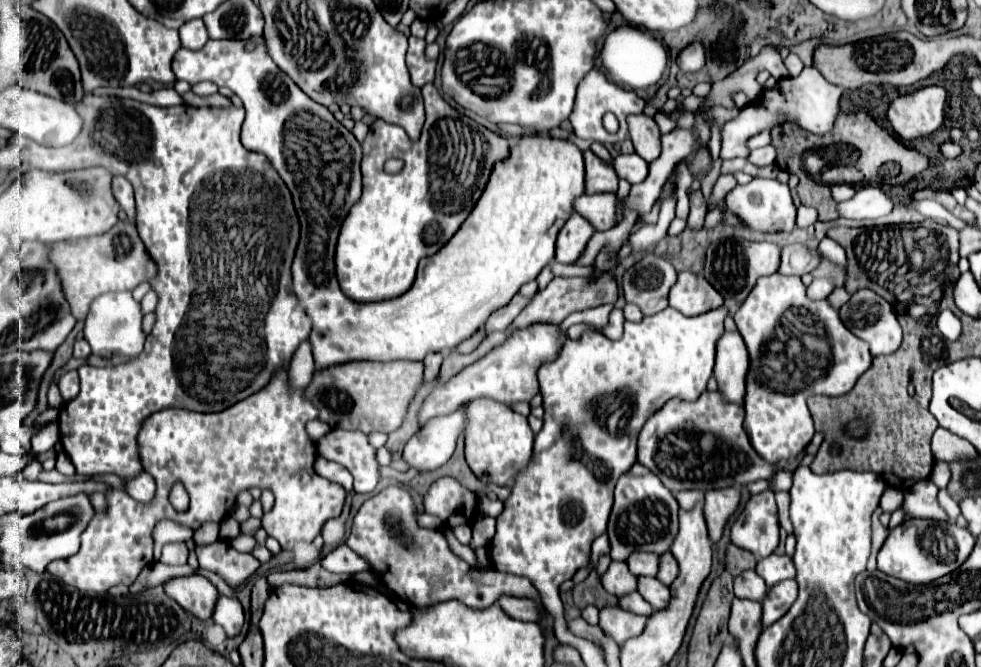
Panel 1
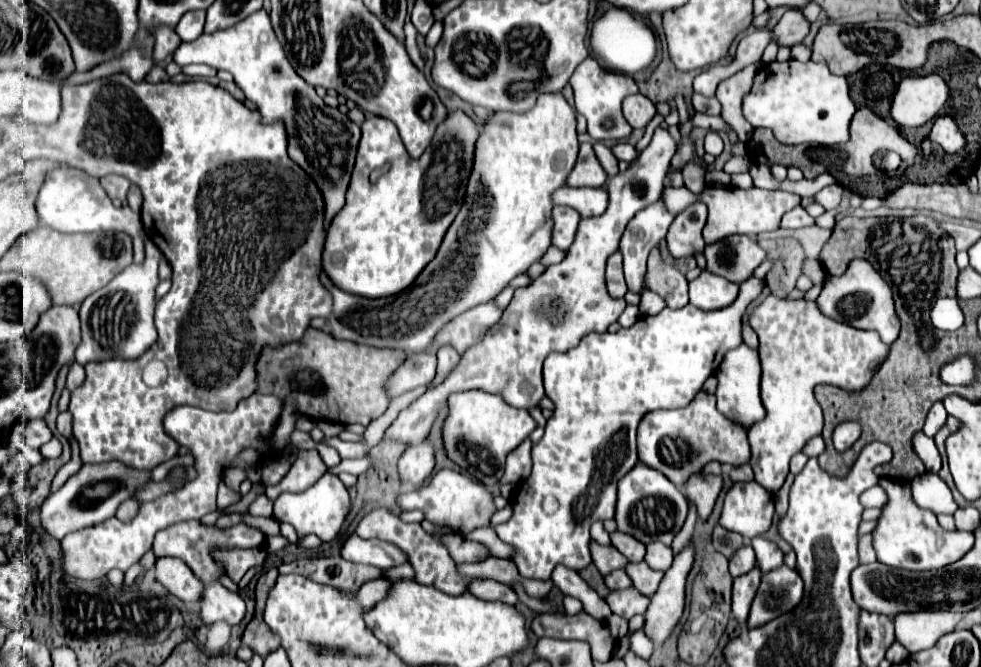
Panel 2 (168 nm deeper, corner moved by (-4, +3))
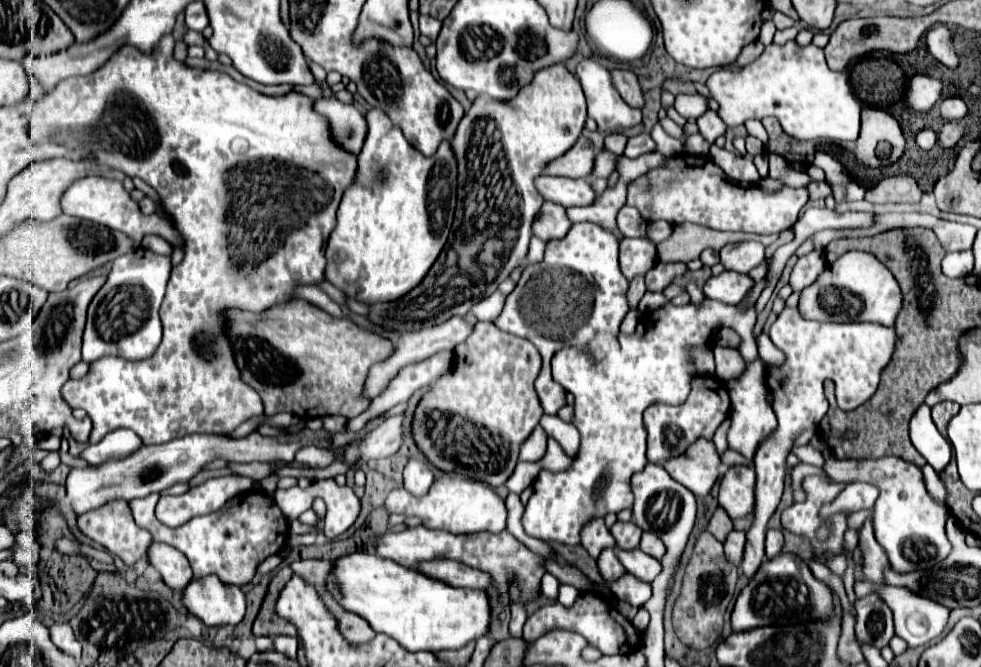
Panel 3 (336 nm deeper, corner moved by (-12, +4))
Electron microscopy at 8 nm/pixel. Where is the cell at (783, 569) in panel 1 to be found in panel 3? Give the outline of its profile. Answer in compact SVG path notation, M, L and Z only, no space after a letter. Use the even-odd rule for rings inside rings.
M768 530L766 532L766 556L768 558L776 558L782 552L784 546L784 538L780 530Z

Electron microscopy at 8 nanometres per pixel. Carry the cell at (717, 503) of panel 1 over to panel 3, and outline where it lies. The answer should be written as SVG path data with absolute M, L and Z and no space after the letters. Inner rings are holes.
M696 442L684 458L676 458L676 462L668 462L664 466L668 474L686 486L694 496L708 496L712 486L720 476L720 456L714 448L714 442Z

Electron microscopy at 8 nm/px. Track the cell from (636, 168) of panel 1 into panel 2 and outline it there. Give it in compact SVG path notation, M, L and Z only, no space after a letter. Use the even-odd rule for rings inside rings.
M616 143L616 145L612 147L612 153L616 155L616 159L626 161L626 163L630 163L630 161L636 157L636 149L634 149L634 145L630 145L630 143Z

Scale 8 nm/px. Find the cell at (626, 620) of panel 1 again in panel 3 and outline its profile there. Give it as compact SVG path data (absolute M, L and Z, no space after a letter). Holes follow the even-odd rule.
M624 574L624 578L618 578L616 582L610 582L610 590L618 600L628 602L636 608L640 608L652 596L650 584L642 584L638 578L632 578L630 574Z

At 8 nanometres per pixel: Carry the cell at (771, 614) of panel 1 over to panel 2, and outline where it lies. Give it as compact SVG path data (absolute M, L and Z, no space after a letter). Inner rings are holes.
M780 565L776 571L762 575L760 587L752 599L752 611L748 613L748 629L760 627L796 607L804 595L804 583L798 571Z

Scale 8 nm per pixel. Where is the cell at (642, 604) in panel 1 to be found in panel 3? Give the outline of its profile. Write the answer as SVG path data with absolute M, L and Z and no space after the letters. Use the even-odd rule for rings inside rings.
M604 550L604 554L600 554L598 568L600 568L600 574L606 582L614 582L616 578L622 578L626 572L624 566L620 564L620 560L616 558L614 550Z

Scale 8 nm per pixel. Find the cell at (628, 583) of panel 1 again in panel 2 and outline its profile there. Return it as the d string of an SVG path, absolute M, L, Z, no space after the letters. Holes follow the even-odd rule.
M592 539L592 563L602 575L608 575L614 569L624 569L628 559L624 559L624 555L620 555L620 551L616 551L612 545L598 545Z

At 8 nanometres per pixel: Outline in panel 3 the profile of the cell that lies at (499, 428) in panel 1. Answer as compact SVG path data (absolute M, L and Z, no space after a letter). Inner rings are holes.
M478 322L468 342L456 346L454 372L450 376L442 376L416 408L414 438L418 448L426 454L426 458L434 466L438 466L444 472L460 472L464 476L486 482L492 488L502 486L516 468L520 444L530 436L530 432L538 426L544 414L540 410L540 402L534 392L534 380L538 378L540 368L542 368L542 358L528 340L500 332L492 322ZM464 426L468 426L470 430L474 428L476 434L478 430L484 430L492 438L500 436L500 440L488 440L488 436L486 438L478 436L470 440L466 436L470 432Z

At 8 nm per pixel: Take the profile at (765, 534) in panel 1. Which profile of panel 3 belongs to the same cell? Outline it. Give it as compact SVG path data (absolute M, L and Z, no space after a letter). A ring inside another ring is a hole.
M732 466L722 482L720 482L720 506L726 510L726 514L736 520L736 518L744 518L750 516L754 512L754 504L756 504L756 474L754 468L746 468L746 466Z

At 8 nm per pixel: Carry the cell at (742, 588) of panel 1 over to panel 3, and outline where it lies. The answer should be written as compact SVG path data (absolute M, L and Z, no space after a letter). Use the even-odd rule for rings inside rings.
M734 530L732 534L728 534L728 538L726 538L726 542L724 542L726 558L728 558L732 564L740 564L742 558L744 558L744 546L746 546L746 534Z

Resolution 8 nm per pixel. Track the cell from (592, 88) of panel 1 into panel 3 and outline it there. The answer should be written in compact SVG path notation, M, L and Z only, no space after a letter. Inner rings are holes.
M592 56L584 58L576 68L576 78L582 84L588 116L596 120L598 130L616 132L640 124L640 110L628 108L610 80L610 72Z

